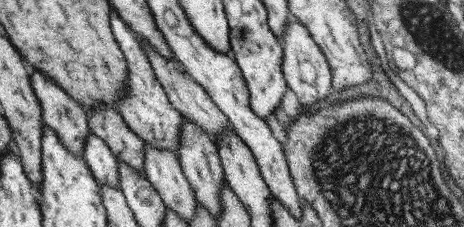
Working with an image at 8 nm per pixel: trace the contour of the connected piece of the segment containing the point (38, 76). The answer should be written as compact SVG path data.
M29 70L30 84L37 98L40 110L41 121L43 126L48 126L54 134L60 139L60 142L75 155L82 154L85 138L90 134L87 127L87 115L82 108L62 87L56 86L56 83L43 75L40 71Z

